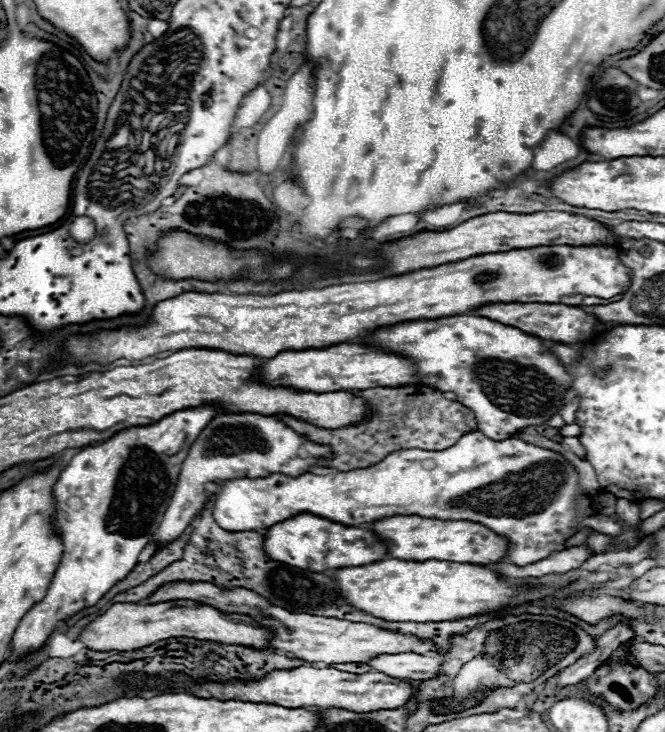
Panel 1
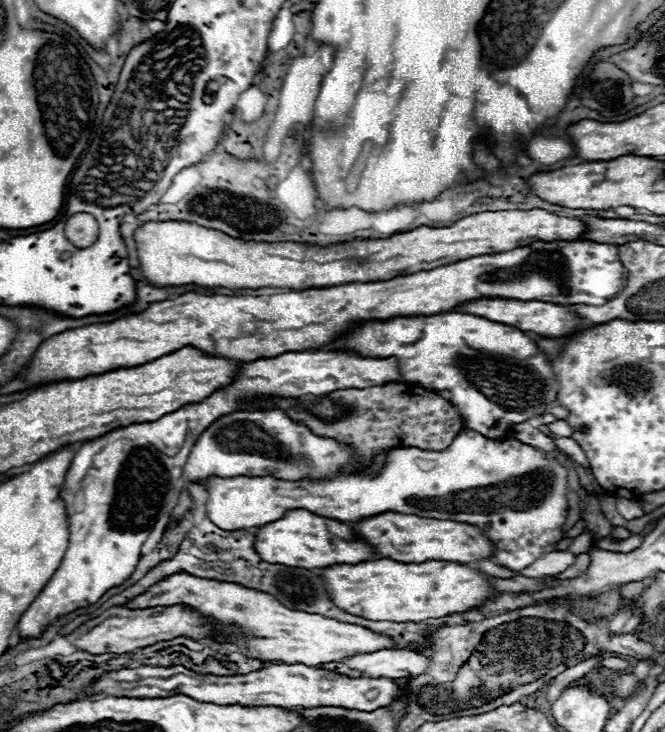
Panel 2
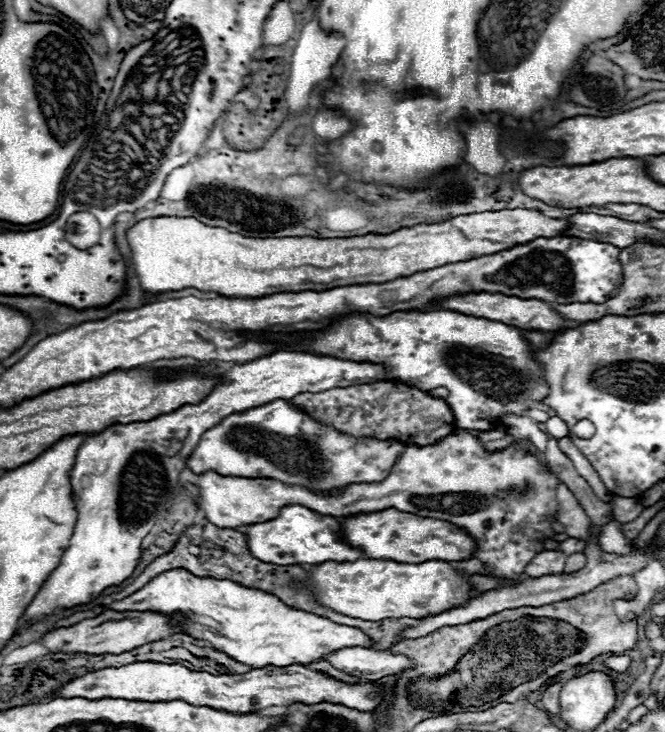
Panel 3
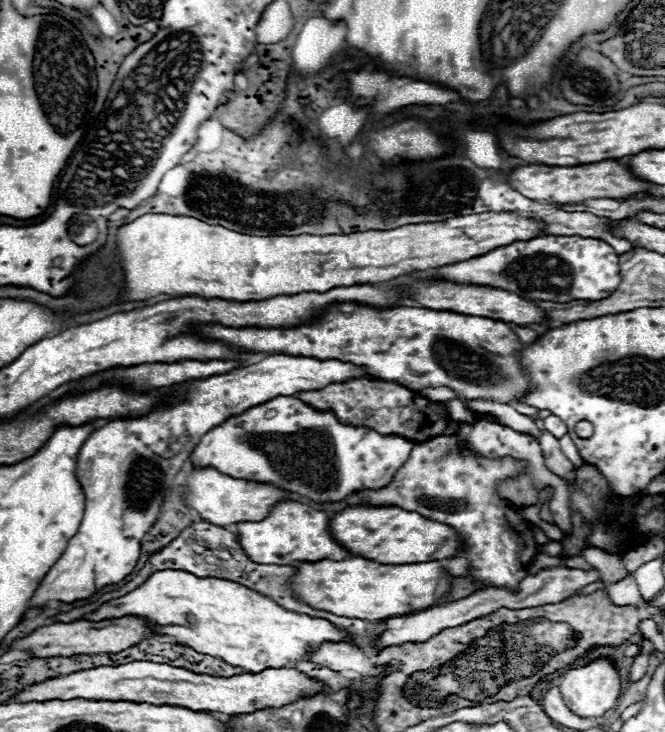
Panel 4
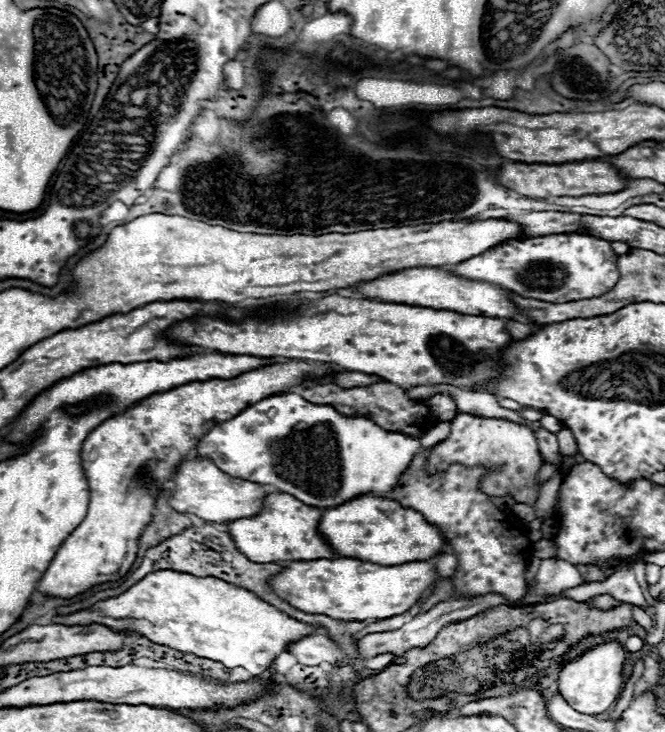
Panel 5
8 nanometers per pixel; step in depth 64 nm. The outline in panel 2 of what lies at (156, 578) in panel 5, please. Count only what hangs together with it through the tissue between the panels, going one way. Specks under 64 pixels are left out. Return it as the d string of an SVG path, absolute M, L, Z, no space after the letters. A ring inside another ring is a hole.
M176 572L172 576L162 578L160 582L152 584L146 592L138 594L136 598L132 598L122 606L144 608L144 606L176 606L176 604L182 604L190 610L198 610L204 616L212 616L222 626L226 624L238 626L240 628L238 636L230 636L228 640L216 636L216 640L226 642L234 646L238 652L262 662L318 666L324 662L338 662L340 658L346 658L348 654L356 654L356 652L362 654L372 650L396 648L390 638L382 634L374 634L364 626L338 622L302 610L290 610L266 592L244 588L232 582L196 578L186 572Z

